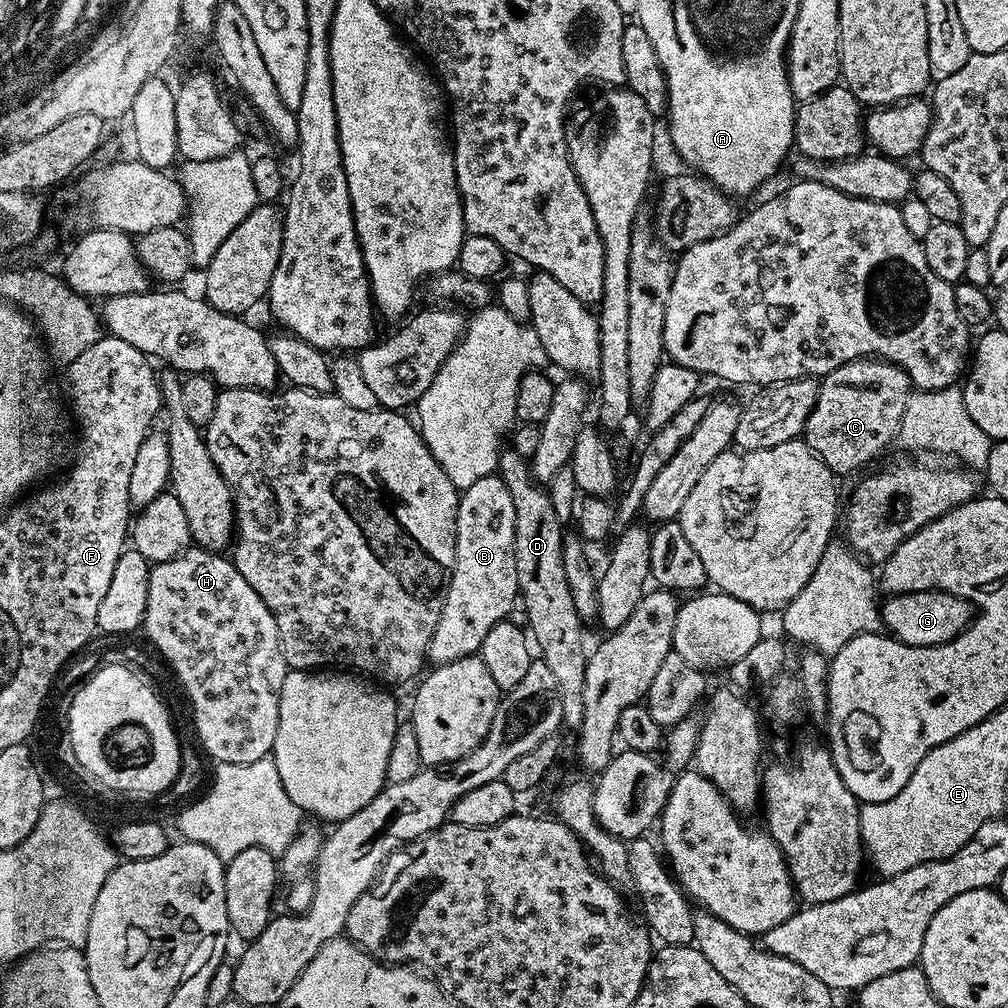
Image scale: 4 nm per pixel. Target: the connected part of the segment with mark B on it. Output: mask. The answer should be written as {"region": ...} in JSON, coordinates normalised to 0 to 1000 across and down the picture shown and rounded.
{"region":[[[494,470],[474,474],[474,478],[459,485],[455,493],[456,501],[452,503],[452,553],[448,572],[444,578],[435,621],[431,621],[431,629],[425,638],[424,654],[430,660],[450,657],[459,651],[475,648],[478,633],[482,633],[482,629],[486,627],[486,621],[490,621],[495,615],[505,614],[504,606],[514,599],[516,578],[510,558],[510,494],[506,494],[502,478],[498,478]]]}

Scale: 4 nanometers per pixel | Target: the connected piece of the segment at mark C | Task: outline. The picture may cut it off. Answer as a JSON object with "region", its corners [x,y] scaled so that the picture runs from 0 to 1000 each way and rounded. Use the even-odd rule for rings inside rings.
{"region":[[[872,355],[839,359],[818,371],[813,378],[813,383],[812,399],[808,399],[804,415],[800,415],[796,436],[812,454],[815,454],[815,458],[819,458],[826,470],[849,468],[852,464],[859,463],[884,437],[886,439],[892,434],[895,411],[899,411],[901,395],[907,388],[905,376],[890,361]]]}

